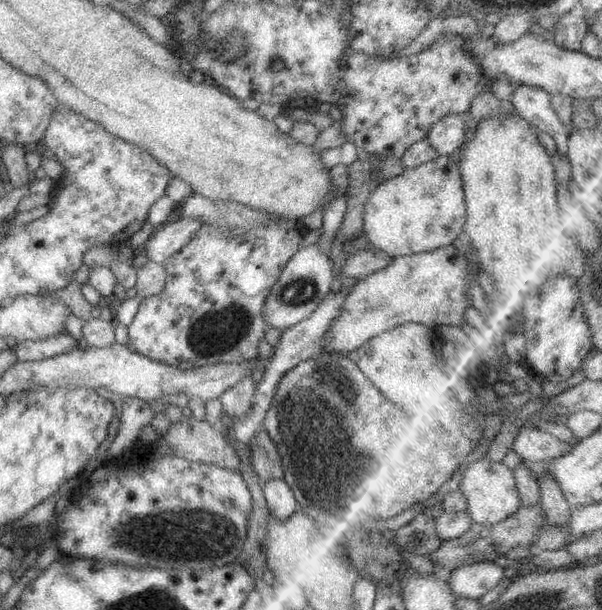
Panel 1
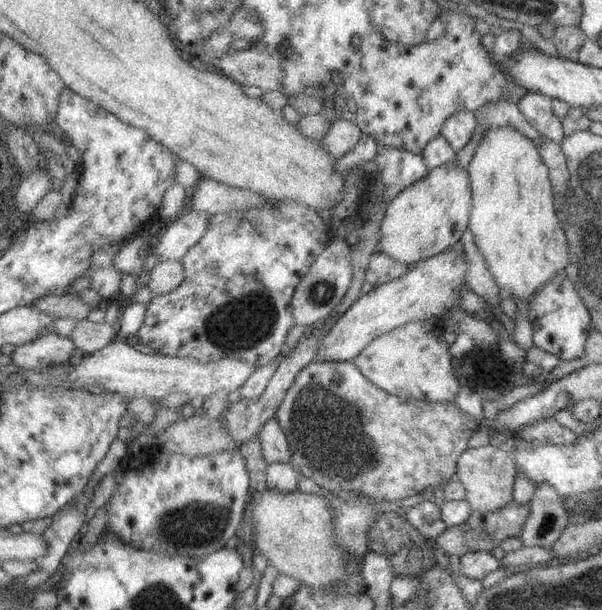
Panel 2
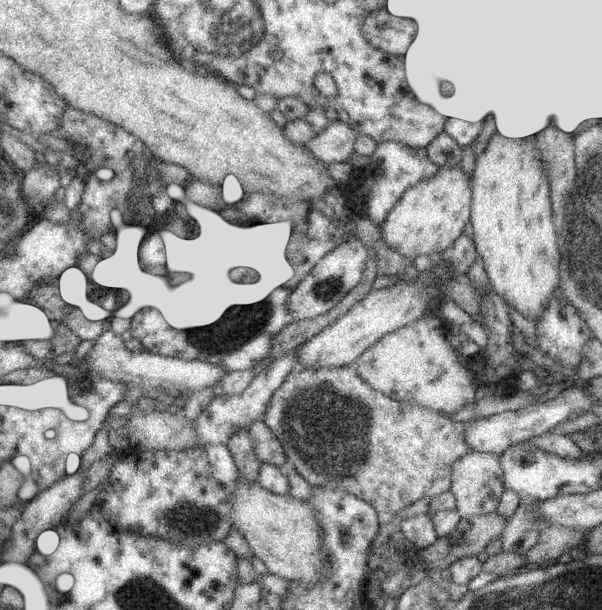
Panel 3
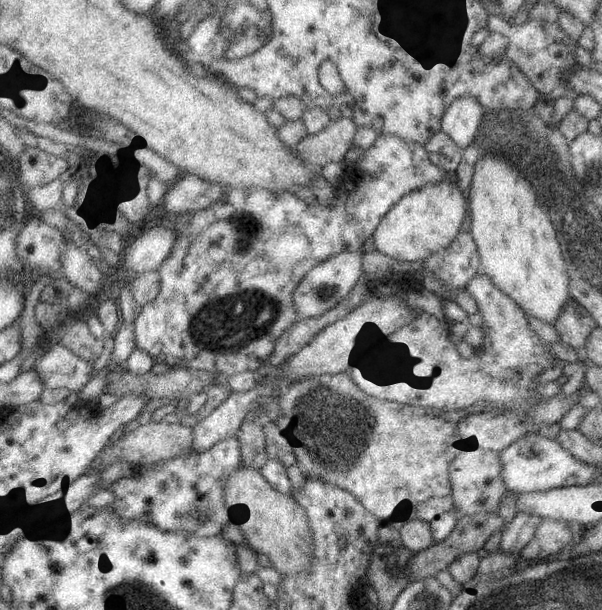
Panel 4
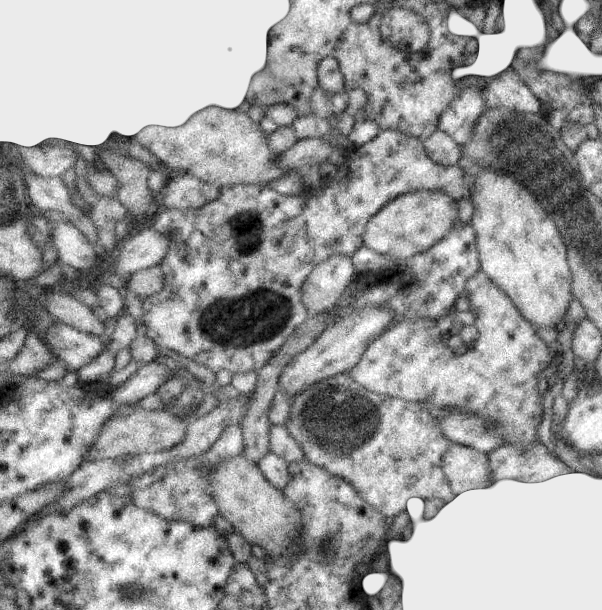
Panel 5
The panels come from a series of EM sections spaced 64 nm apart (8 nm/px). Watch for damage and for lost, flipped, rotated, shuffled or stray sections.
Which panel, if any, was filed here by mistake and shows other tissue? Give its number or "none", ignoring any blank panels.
none

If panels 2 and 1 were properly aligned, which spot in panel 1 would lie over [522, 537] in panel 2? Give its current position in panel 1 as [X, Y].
[529, 542]

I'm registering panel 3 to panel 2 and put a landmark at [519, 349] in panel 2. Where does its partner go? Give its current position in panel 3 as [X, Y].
[523, 360]

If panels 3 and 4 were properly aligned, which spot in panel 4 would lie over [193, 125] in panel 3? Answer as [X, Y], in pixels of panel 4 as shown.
[194, 124]

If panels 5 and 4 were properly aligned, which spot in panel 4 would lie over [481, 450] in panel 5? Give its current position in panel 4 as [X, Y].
[486, 449]

